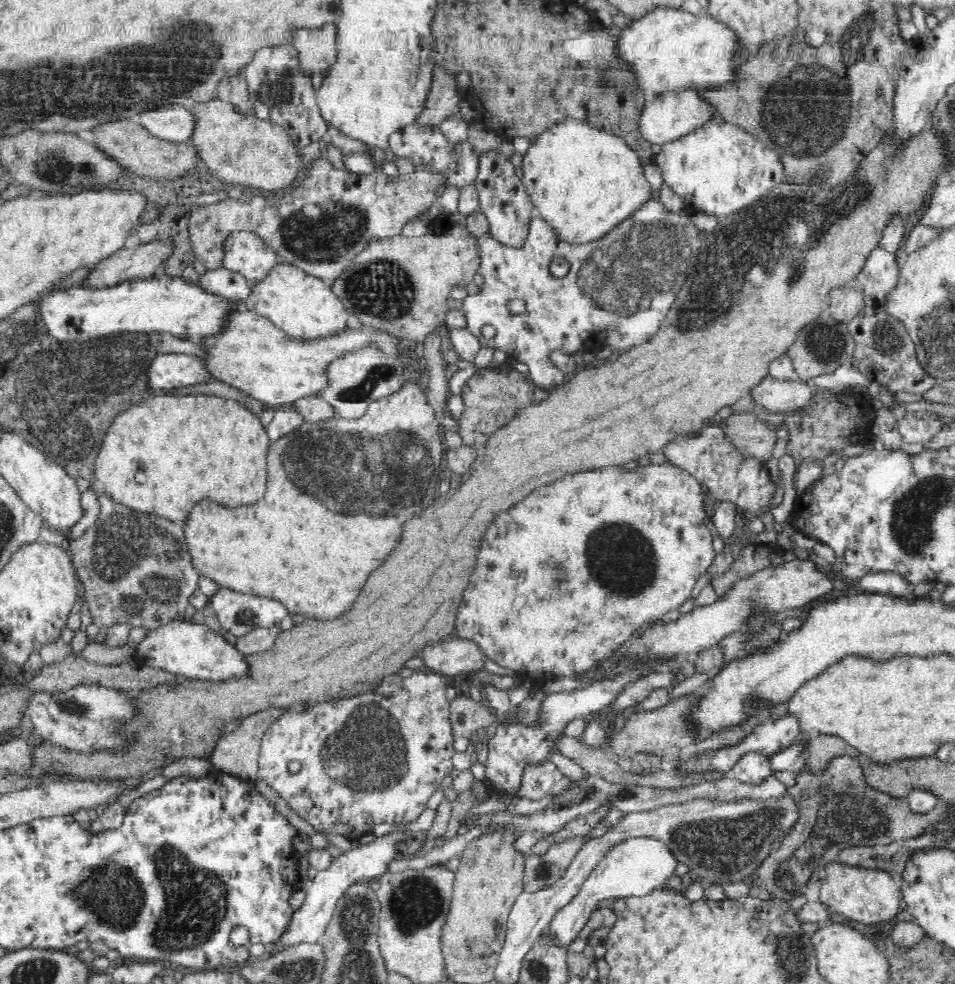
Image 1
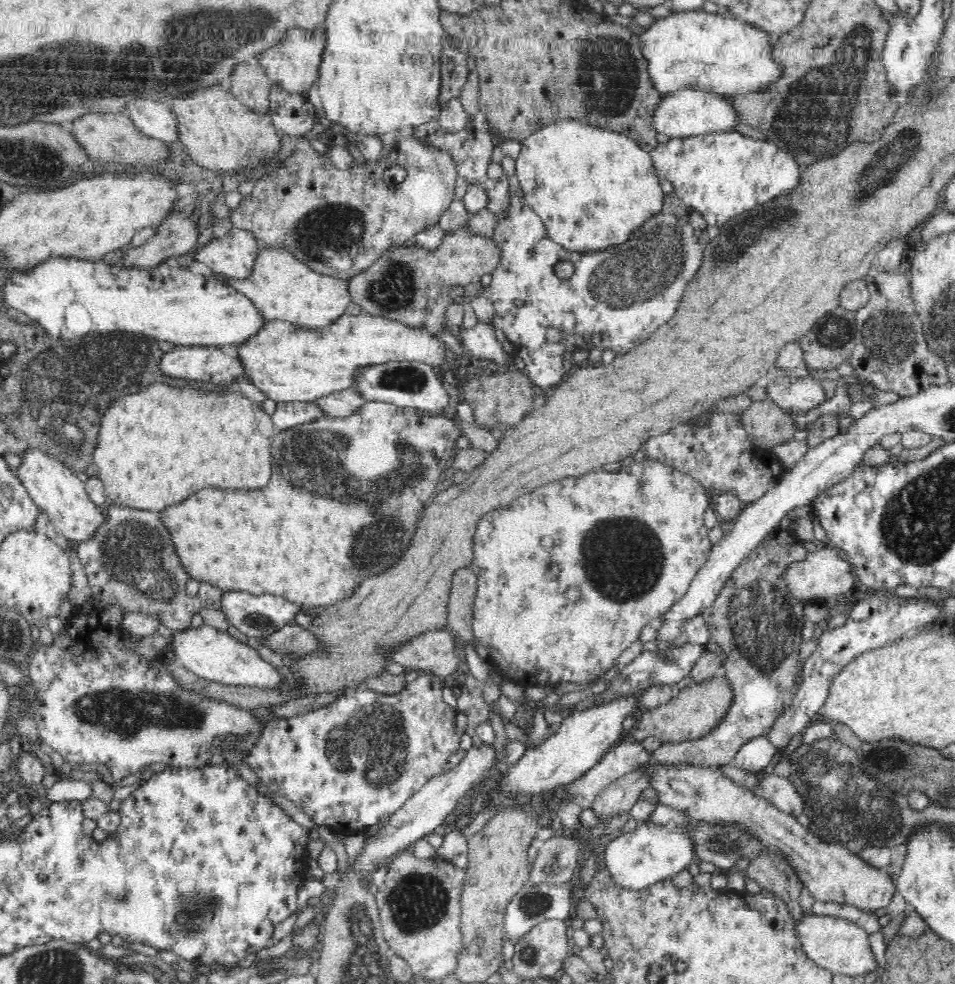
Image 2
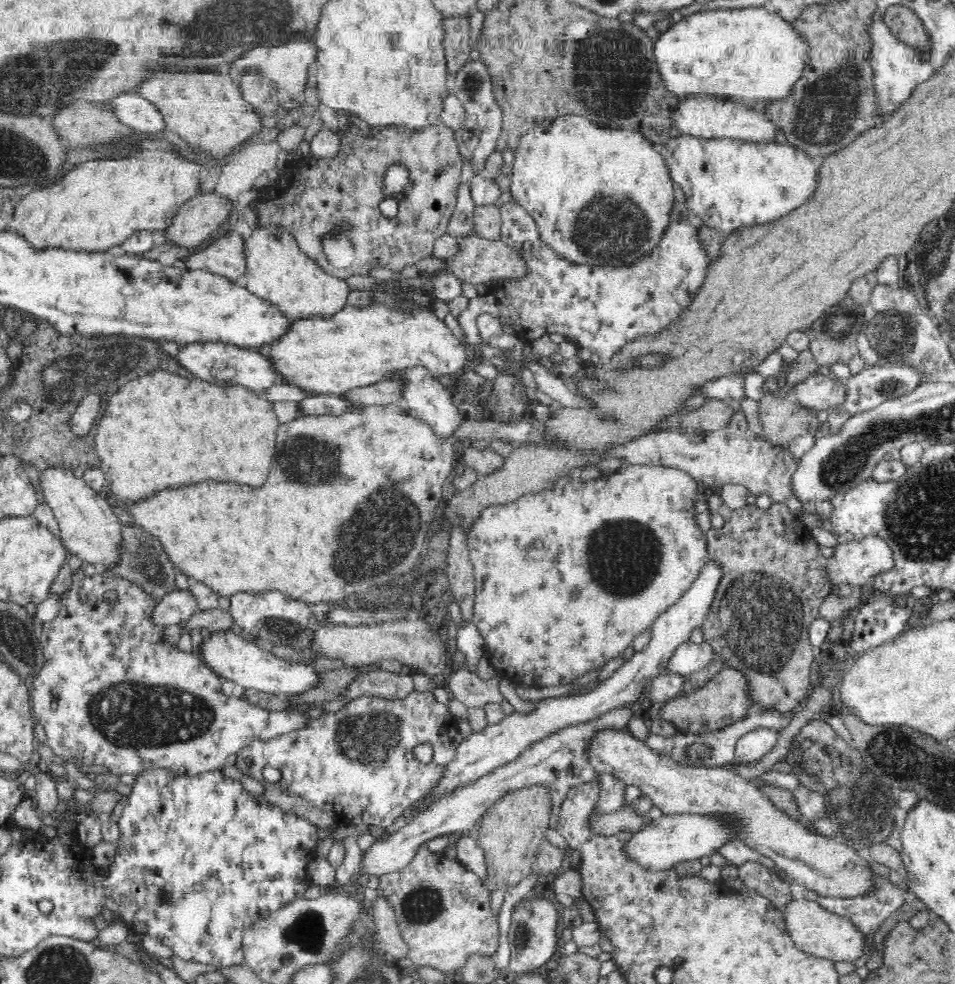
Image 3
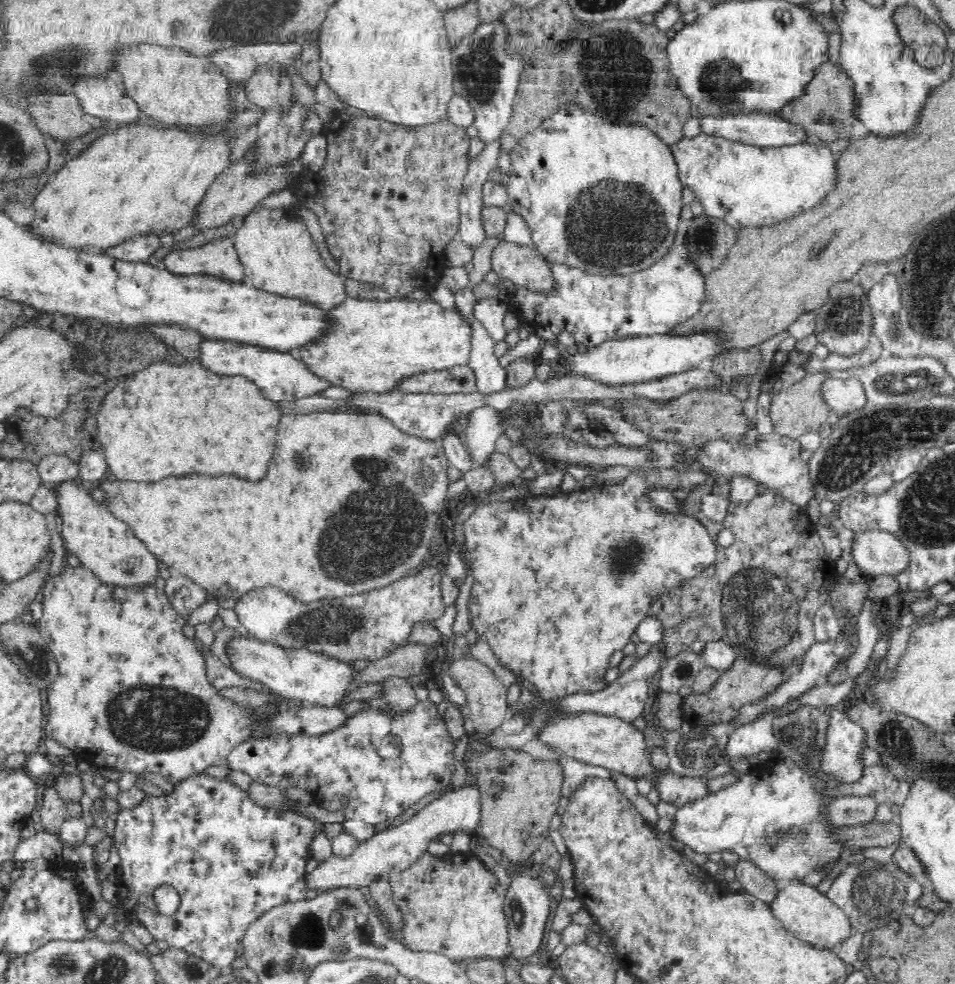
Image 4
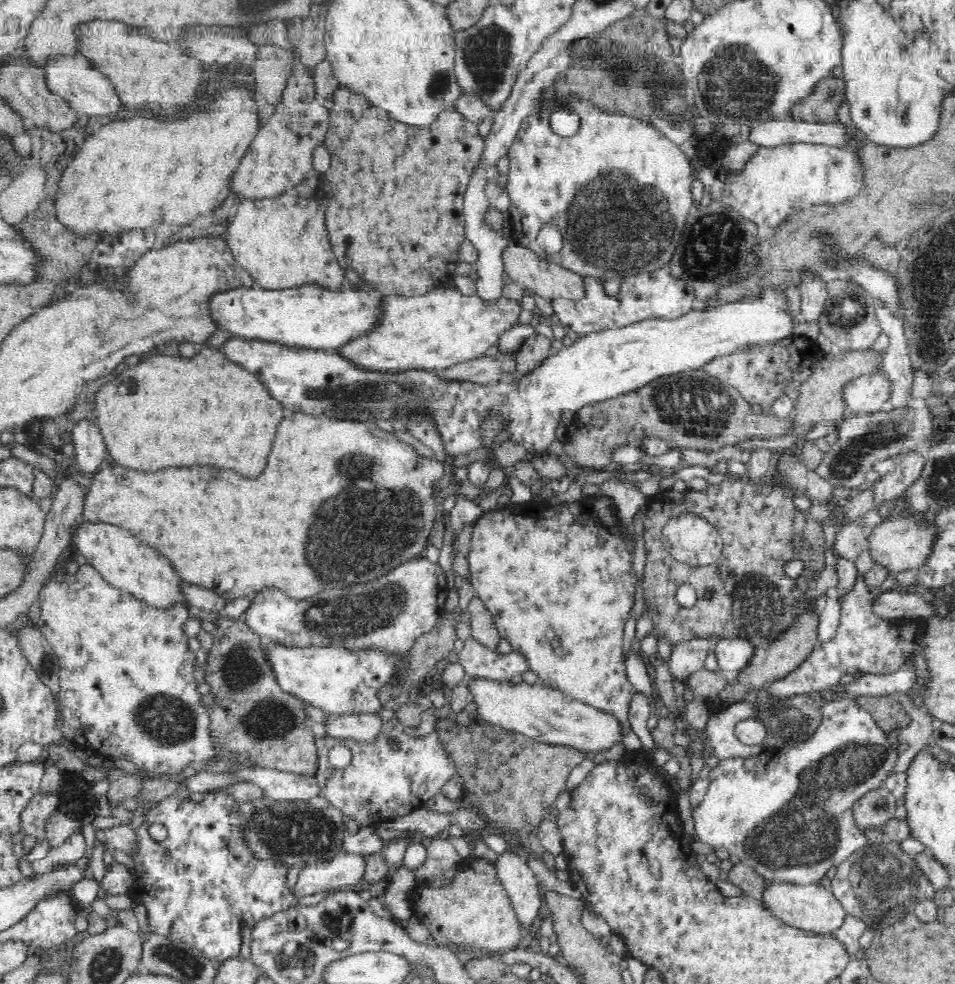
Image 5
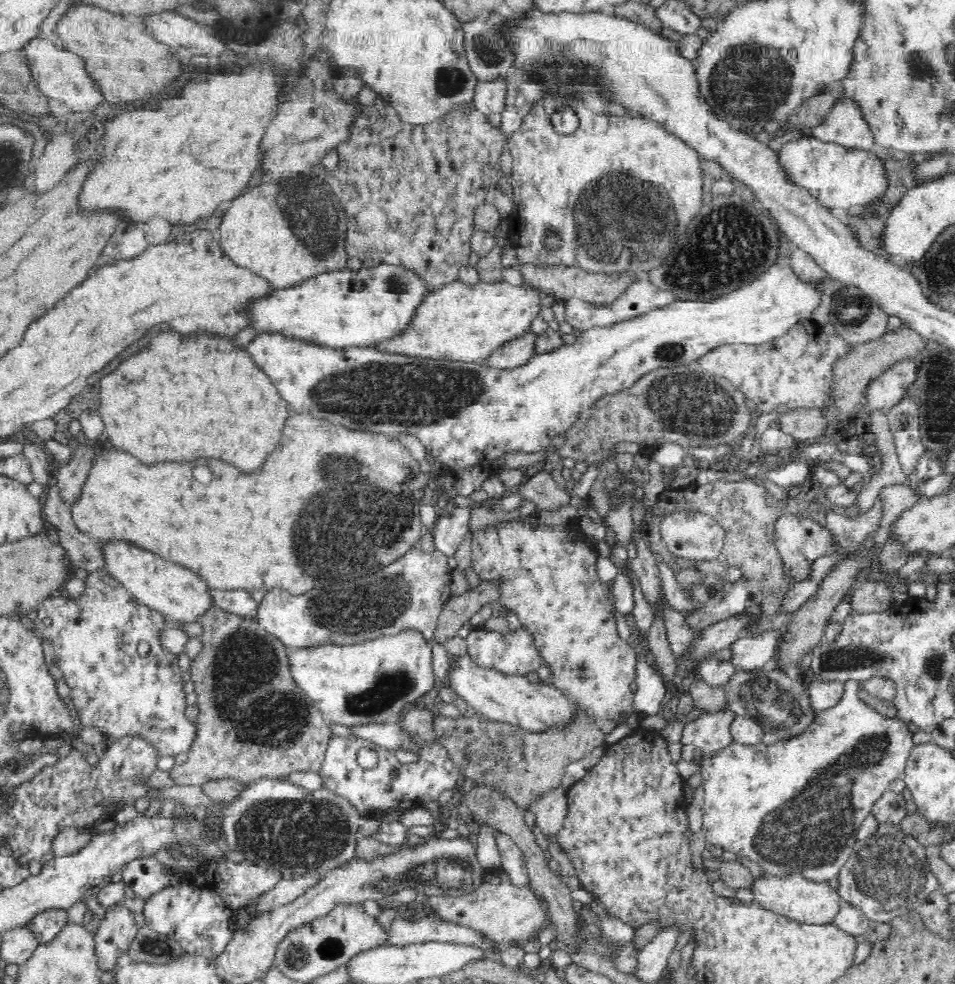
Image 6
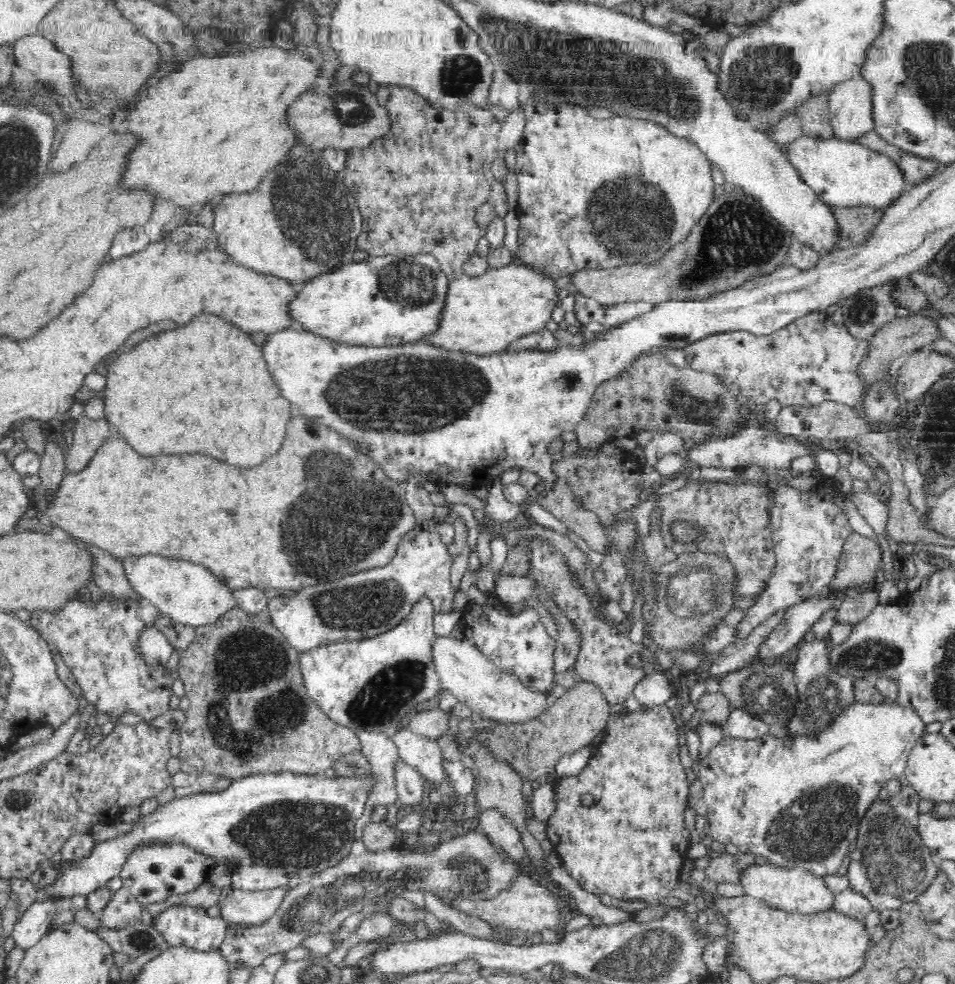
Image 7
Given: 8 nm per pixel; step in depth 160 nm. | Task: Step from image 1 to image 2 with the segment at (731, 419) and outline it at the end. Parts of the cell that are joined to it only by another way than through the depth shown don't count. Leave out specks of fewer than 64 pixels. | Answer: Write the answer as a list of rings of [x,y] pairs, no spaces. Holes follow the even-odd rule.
[[[767,398],[752,402],[740,415],[750,440],[762,449],[800,436],[795,414]]]

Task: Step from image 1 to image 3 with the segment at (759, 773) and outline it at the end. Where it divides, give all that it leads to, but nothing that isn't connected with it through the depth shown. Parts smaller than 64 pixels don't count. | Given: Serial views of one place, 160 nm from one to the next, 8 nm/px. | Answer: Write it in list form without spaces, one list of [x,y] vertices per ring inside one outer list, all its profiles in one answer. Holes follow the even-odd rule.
[[[758,727],[743,734],[735,744],[735,761],[756,763],[768,754],[777,743],[778,732],[766,727]]]

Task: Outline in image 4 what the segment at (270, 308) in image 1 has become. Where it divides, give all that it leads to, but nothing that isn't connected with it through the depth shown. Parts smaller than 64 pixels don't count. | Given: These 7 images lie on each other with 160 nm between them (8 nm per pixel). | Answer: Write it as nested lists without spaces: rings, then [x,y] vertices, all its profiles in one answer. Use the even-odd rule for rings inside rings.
[[[256,206],[244,215],[240,228],[228,230],[246,279],[253,287],[280,296],[304,297],[322,309],[332,310],[344,302],[345,278],[324,265],[317,244],[295,208]]]

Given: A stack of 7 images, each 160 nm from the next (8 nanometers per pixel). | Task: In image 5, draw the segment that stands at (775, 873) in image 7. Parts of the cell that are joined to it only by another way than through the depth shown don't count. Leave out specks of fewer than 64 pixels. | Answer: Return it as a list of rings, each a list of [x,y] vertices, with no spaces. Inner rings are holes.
[[[796,881],[772,882],[762,892],[762,901],[767,909],[792,927],[813,933],[833,933],[842,924],[847,912],[832,890],[822,884],[798,884]]]

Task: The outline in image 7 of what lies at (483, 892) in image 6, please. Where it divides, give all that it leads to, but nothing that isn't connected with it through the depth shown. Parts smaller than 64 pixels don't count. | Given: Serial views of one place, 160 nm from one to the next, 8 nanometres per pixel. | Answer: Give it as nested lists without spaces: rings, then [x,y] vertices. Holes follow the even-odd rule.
[[[527,875],[516,876],[512,886],[500,892],[492,900],[470,900],[456,897],[451,902],[454,907],[458,907],[469,915],[480,917],[494,928],[507,932],[522,930],[527,934],[533,934],[545,928],[556,928],[562,922],[562,908],[560,908],[558,896],[548,886],[544,886],[544,881]]]

